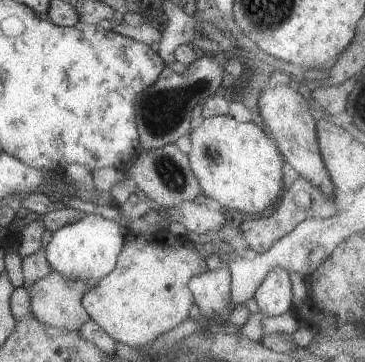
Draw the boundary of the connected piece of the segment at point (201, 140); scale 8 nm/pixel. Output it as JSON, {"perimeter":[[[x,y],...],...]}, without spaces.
{"perimeter":[[[216,115],[196,122],[190,133],[189,161],[207,200],[217,200],[222,209],[249,212],[251,215],[272,210],[284,190],[284,158],[263,126],[253,121],[241,123],[228,115]]]}

